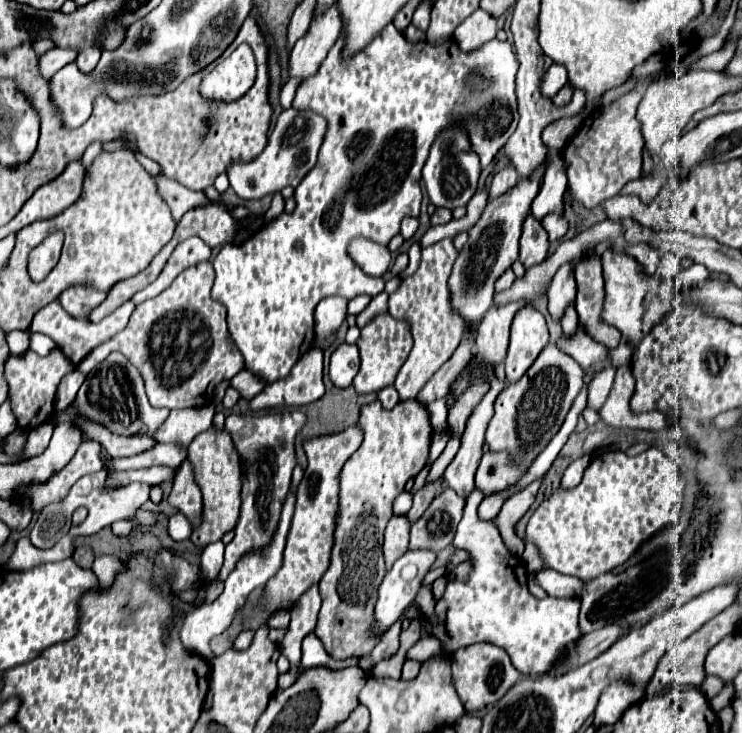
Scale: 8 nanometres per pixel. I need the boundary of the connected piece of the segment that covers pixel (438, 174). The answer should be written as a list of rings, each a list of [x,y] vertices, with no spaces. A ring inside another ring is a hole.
[[[452,125],[446,131],[442,131],[440,137],[434,141],[434,145],[430,149],[430,157],[422,171],[422,179],[426,183],[430,201],[436,207],[446,207],[446,209],[454,211],[456,207],[466,207],[468,201],[474,197],[474,193],[478,189],[480,171],[482,169],[480,169],[478,155],[472,153],[466,133],[460,129],[460,125]]]

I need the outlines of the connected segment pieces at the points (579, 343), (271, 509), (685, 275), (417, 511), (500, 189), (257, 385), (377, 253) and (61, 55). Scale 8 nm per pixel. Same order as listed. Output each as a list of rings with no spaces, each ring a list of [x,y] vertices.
[[[578,325],[574,335],[560,337],[556,347],[562,349],[564,353],[568,353],[570,357],[574,357],[578,361],[578,365],[582,365],[584,371],[588,371],[592,365],[596,365],[598,361],[602,361],[608,355],[608,349],[604,345],[600,345],[598,341],[594,341],[586,331],[582,331],[582,325]]]
[[[300,411],[290,413],[268,413],[268,415],[230,415],[226,419],[226,431],[232,435],[236,449],[242,457],[242,513],[234,529],[234,541],[226,545],[224,565],[218,579],[224,581],[236,567],[236,563],[252,551],[260,551],[270,545],[274,529],[278,525],[278,513],[282,511],[282,501],[290,489],[292,471],[296,467],[294,439],[302,429],[306,417]]]
[[[694,263],[676,277],[676,291],[680,293],[682,289],[692,289],[698,283],[706,283],[706,279],[710,279],[710,271],[704,265]]]
[[[438,479],[436,483],[432,483],[432,485],[426,485],[426,487],[422,487],[416,495],[414,495],[414,505],[412,505],[412,509],[408,511],[408,521],[410,521],[410,525],[412,525],[412,521],[416,521],[418,517],[422,517],[422,513],[428,509],[428,505],[430,505],[430,501],[434,499],[434,495],[436,493],[440,493],[442,491],[442,479]]]
[[[510,165],[508,169],[496,173],[492,177],[492,183],[490,183],[490,199],[504,195],[508,189],[512,189],[516,185],[516,181],[518,181],[518,175],[516,175],[514,165]]]
[[[242,369],[242,371],[232,379],[232,387],[236,387],[236,389],[240,391],[240,395],[242,395],[242,397],[248,397],[248,399],[256,397],[256,395],[264,389],[262,381],[258,381],[258,377],[254,377],[254,373],[250,373],[248,369]]]
[[[354,239],[348,245],[352,261],[370,277],[384,277],[390,265],[390,251],[368,239]]]
[[[60,47],[44,53],[40,57],[40,73],[42,73],[42,77],[50,79],[58,69],[62,69],[68,63],[74,63],[74,57],[78,57],[78,53],[74,53],[74,49],[60,49]]]

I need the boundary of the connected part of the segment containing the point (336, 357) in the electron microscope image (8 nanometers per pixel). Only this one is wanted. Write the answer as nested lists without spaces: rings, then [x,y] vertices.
[[[342,343],[342,345],[338,345],[338,349],[330,357],[330,371],[328,371],[330,381],[340,389],[350,387],[352,379],[358,373],[358,367],[360,367],[358,347]]]

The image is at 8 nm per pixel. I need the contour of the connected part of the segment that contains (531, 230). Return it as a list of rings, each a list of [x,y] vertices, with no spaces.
[[[526,215],[522,223],[522,237],[520,237],[520,263],[524,267],[534,267],[542,263],[548,255],[548,233],[542,229],[540,221]]]

